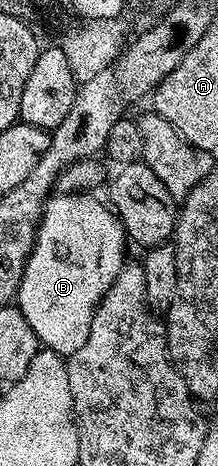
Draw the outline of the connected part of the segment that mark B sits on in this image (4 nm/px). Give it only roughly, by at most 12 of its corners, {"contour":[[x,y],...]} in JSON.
{"contour":[[91,193],[52,194],[19,282],[38,342],[85,345],[129,238]]}

